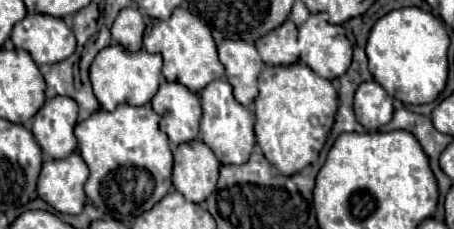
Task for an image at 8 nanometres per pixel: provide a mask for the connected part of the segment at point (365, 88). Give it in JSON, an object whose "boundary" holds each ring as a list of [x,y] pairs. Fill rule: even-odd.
{"boundary":[[[376,80],[362,82],[354,94],[356,120],[366,130],[376,130],[392,120],[392,102],[392,96],[388,96],[388,92]]]}

